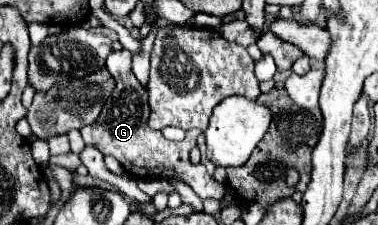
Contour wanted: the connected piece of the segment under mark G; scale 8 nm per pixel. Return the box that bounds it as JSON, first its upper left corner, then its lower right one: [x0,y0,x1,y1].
[81,50,225,200]

